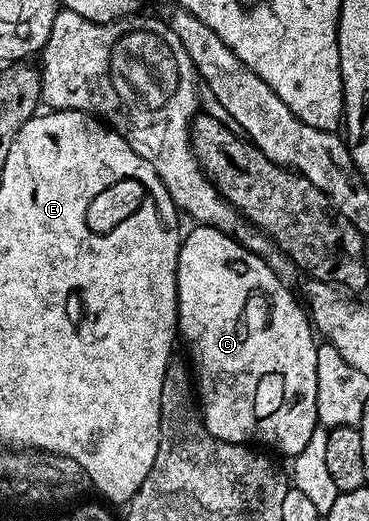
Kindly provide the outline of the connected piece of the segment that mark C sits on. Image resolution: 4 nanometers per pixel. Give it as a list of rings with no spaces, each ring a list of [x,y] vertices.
[[[197,225],[193,230],[184,234],[179,251],[177,264],[177,327],[180,340],[185,340],[189,348],[188,360],[191,362],[192,372],[195,374],[195,389],[199,394],[199,412],[205,422],[205,429],[215,439],[244,445],[252,443],[257,447],[270,445],[281,453],[286,453],[289,459],[297,456],[307,447],[311,435],[319,428],[317,419],[317,347],[318,342],[313,341],[315,330],[303,308],[302,302],[293,298],[288,284],[278,279],[275,271],[259,255],[255,255],[235,237],[230,237],[222,229],[210,225]]]

